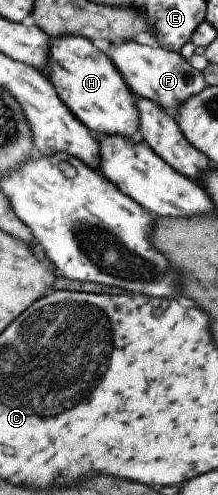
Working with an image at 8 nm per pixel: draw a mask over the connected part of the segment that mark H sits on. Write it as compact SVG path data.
M64 35L49 42L49 57L44 72L54 85L58 98L93 133L119 135L140 141L139 116L135 94L131 92L102 45L86 37Z

